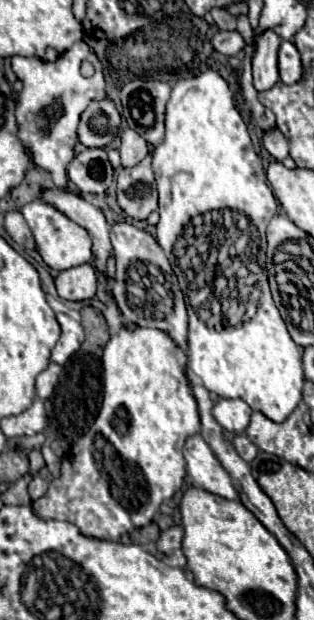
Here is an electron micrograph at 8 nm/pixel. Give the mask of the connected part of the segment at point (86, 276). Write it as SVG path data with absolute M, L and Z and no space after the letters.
M91 264L61 270L55 278L57 294L63 300L89 300L97 290L97 274Z

